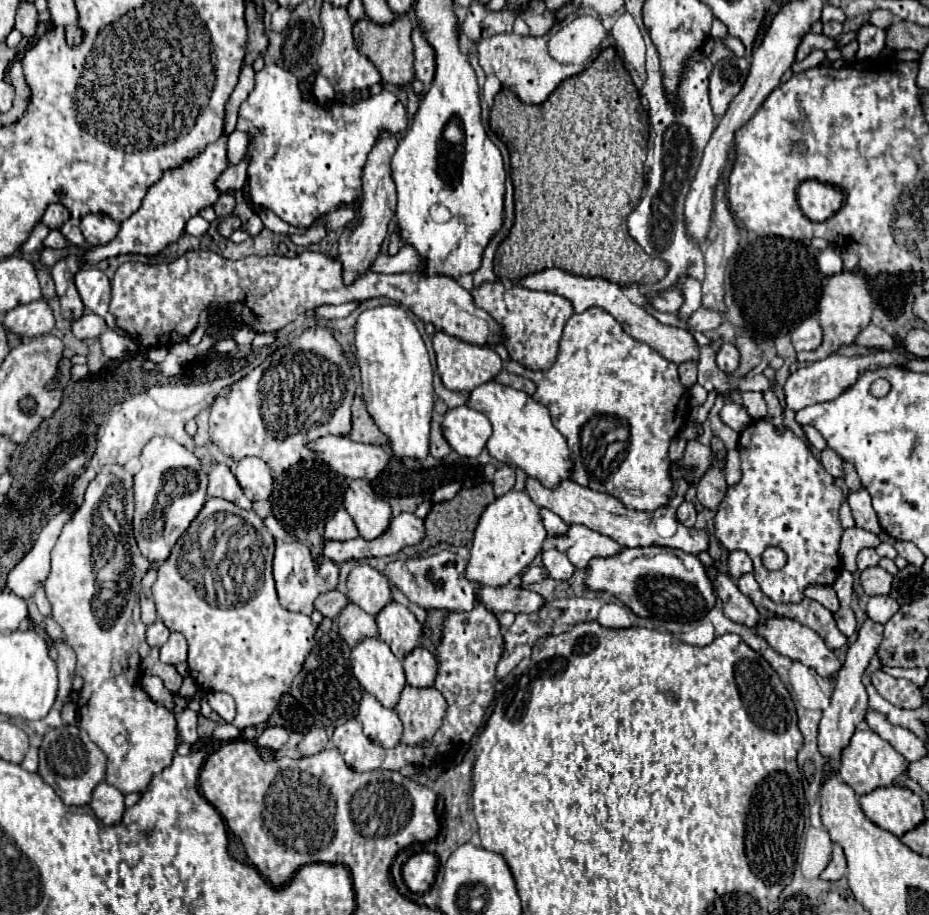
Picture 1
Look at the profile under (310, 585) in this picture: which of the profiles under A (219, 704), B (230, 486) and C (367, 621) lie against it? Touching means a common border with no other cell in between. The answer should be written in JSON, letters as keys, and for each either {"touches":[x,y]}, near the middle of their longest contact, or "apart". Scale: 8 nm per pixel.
{"A":"apart","B":"apart","C":"apart"}

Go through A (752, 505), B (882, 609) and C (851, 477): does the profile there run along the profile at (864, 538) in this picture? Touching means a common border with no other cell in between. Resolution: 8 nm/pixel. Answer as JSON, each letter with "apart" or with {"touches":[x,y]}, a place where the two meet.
{"A":{"touches":[838,550]},"B":"apart","C":"apart"}

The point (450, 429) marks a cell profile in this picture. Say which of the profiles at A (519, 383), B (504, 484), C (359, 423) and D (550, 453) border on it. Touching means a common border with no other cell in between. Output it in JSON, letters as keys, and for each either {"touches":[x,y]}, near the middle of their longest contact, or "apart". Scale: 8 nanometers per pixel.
{"A":"apart","B":"apart","C":"apart","D":{"touches":[487,419]}}

